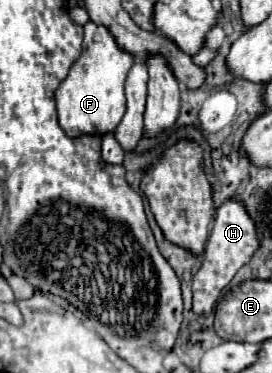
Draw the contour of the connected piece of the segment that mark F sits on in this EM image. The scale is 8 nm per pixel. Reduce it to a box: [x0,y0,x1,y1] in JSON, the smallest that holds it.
[55,22,135,138]

